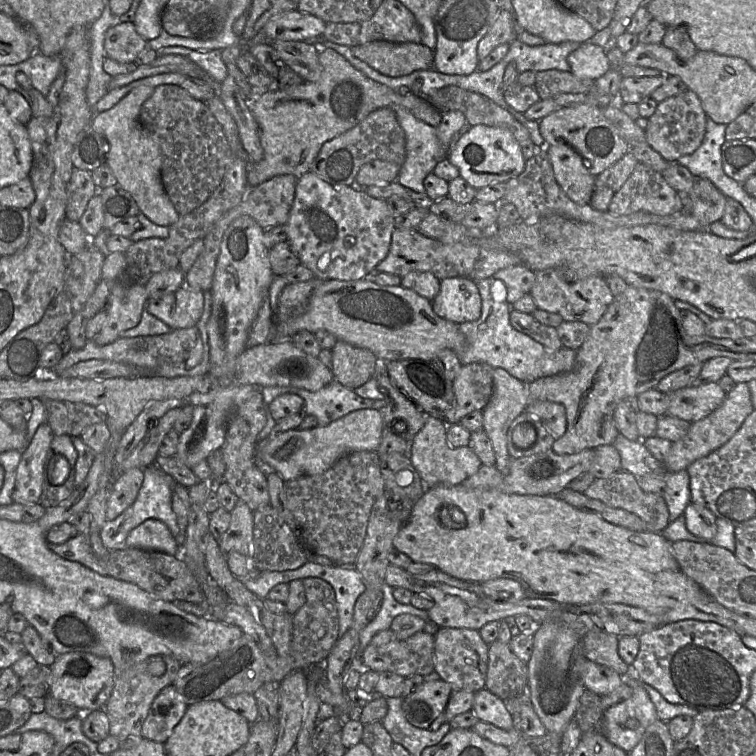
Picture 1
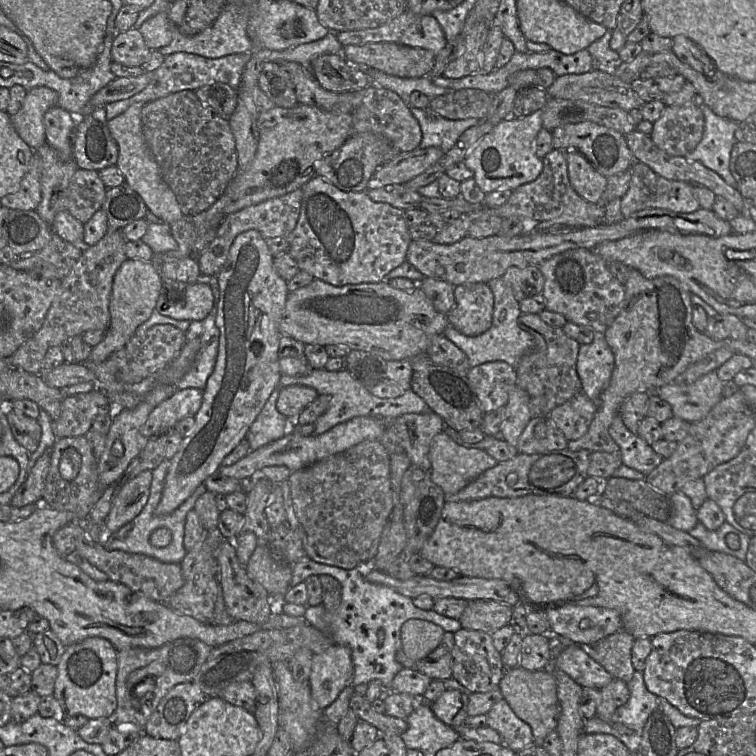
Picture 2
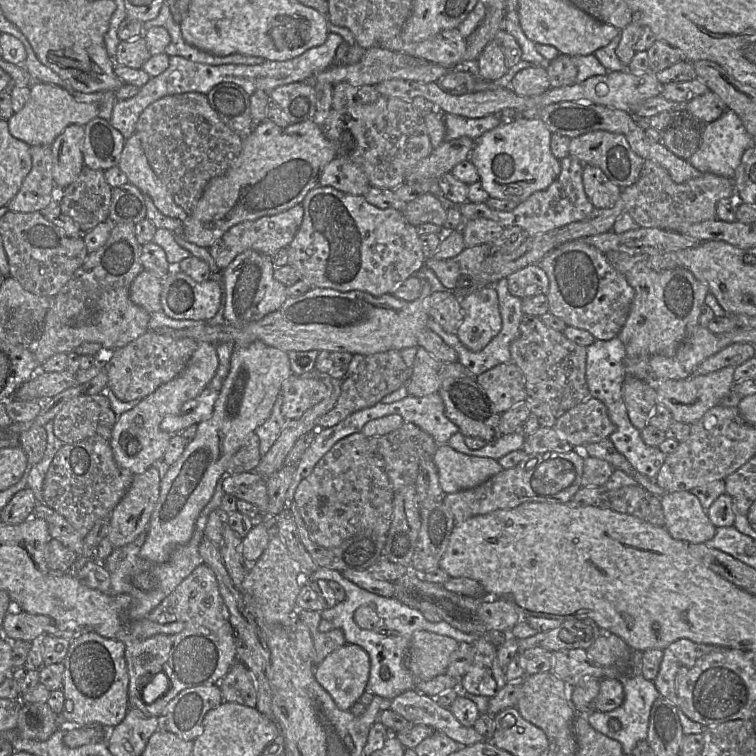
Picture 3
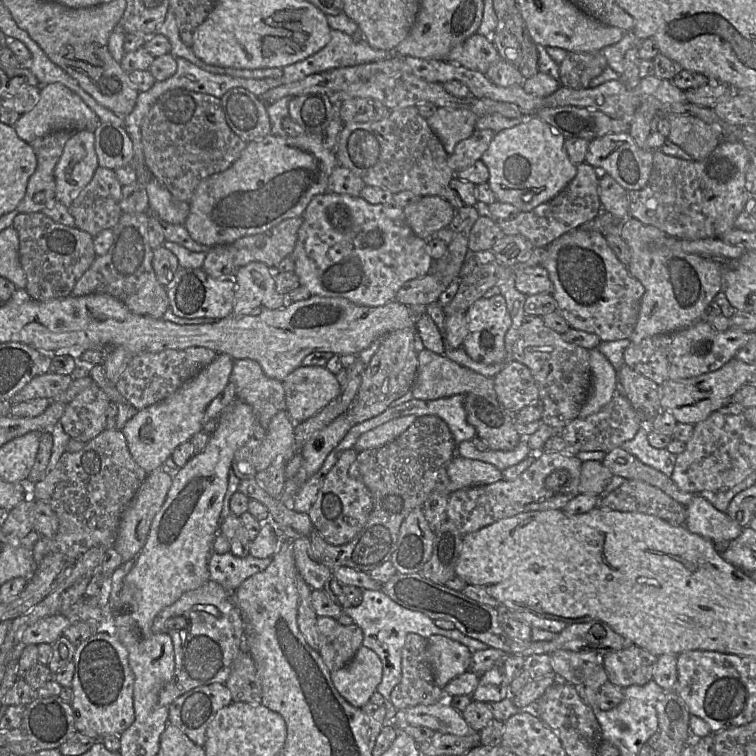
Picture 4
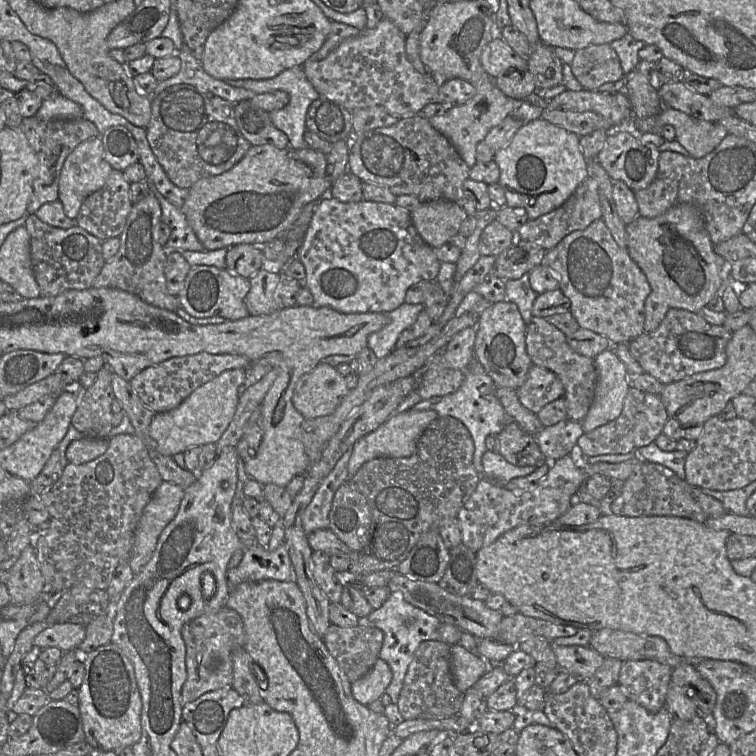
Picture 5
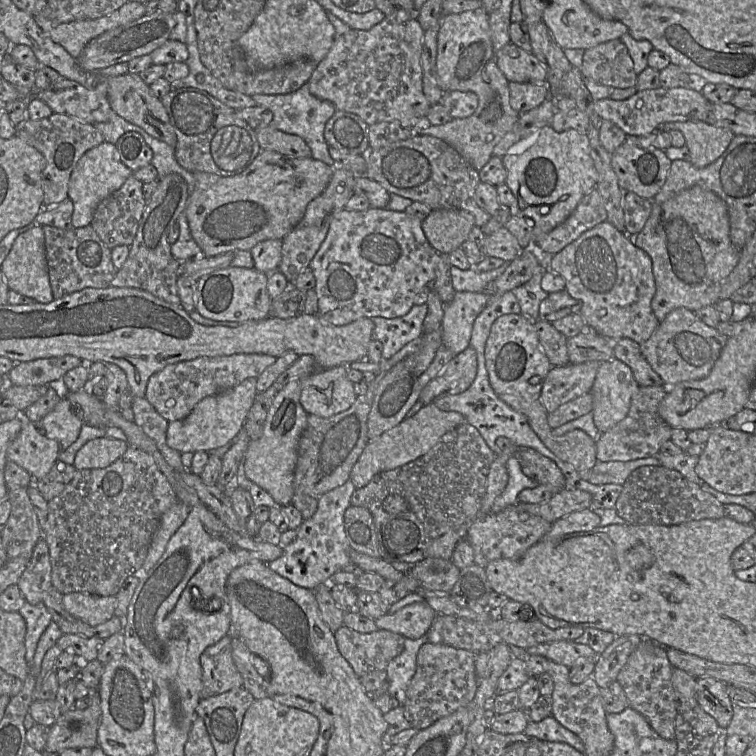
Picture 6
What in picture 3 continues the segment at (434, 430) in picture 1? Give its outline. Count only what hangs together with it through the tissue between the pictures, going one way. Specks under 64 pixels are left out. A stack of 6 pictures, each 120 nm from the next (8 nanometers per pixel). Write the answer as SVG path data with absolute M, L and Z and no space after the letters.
M448 445L438 446L433 462L444 494L474 488L503 470L497 460L463 454Z

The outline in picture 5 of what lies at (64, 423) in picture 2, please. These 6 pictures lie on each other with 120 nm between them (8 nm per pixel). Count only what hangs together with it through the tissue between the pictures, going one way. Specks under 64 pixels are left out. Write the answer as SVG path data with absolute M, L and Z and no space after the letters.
M105 363L97 372L92 386L82 391L71 426L85 438L109 438L114 413L111 404L115 398L112 389L113 371Z

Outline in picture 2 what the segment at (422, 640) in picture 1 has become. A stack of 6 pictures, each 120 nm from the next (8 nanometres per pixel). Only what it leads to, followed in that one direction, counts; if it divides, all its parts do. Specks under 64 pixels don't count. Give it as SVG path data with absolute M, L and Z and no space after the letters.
M444 632L439 646L422 660L415 662L408 659L403 650L396 653L396 660L404 668L410 668L427 675L431 679L443 681L452 677L453 645L453 633Z

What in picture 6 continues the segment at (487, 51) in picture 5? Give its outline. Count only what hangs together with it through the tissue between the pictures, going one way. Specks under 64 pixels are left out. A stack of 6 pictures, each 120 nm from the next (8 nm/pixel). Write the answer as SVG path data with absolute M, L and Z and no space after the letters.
M511 42L495 54L495 61L509 82L546 83L547 81L546 69L535 55Z

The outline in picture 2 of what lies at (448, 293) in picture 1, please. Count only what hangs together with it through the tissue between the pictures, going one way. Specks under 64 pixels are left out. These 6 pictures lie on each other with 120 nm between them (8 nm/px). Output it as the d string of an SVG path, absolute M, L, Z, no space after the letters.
M487 283L454 287L455 305L446 315L450 326L466 336L477 336L492 325L494 295Z

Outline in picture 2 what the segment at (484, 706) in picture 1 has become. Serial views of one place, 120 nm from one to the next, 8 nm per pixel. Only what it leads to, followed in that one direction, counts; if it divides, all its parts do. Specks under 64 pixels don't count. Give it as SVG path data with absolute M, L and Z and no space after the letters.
M504 699L496 702L486 716L486 725L501 737L501 745L519 753L534 744L531 727L519 719Z

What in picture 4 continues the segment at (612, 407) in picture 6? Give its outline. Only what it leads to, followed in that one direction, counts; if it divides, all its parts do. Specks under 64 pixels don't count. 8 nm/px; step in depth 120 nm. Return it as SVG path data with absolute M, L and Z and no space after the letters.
M590 350L591 390L580 413L585 418L599 412L619 390L618 372L598 350Z

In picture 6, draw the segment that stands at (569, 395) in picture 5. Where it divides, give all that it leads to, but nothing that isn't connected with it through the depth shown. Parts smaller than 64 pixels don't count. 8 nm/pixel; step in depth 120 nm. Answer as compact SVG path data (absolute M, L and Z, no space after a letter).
M532 321L537 332L540 345L553 367L569 364L567 338L557 331L550 322Z

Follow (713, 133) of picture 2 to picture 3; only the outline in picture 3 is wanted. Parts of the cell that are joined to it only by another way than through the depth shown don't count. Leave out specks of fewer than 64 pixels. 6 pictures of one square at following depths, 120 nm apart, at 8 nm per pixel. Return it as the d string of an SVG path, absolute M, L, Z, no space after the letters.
M727 109L717 120L702 126L700 145L688 161L702 173L713 173L734 180L741 156L751 146L754 146L753 137L746 131L739 116Z

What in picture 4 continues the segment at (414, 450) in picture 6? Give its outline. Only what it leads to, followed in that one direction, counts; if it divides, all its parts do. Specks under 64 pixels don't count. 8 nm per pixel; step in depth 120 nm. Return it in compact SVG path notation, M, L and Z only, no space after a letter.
M407 415L381 424L363 433L357 440L354 449L360 453L367 449L383 446L405 432L416 419L417 416Z

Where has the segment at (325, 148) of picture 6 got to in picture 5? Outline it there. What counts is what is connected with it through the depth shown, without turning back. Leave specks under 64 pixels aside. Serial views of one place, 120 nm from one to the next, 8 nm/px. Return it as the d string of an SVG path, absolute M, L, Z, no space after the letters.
M295 66L284 70L277 76L268 79L238 79L227 80L227 84L245 88L255 92L256 94L262 94L275 90L283 90L289 94L288 104L279 110L269 112L269 117L274 126L284 132L289 138L290 148L304 149L307 146L304 140L304 134L307 131L306 128L306 114L309 106L313 101L320 97L320 94L314 89L311 83L307 80L303 71L303 67Z

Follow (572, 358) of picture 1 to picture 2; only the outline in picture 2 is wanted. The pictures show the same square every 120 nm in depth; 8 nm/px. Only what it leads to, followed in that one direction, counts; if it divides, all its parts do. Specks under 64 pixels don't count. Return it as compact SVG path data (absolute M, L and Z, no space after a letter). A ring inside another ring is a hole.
M502 277L490 280L487 285L494 295L491 327L480 335L466 336L449 324L443 335L462 350L467 357L470 368L492 361L504 361L516 368L521 358L535 348L535 339L530 333L519 327L518 318L522 313L519 302L515 299L512 290L504 283ZM595 334L591 343L580 345L576 370L582 392L597 404L601 393L609 384L614 364L613 351L603 334Z

